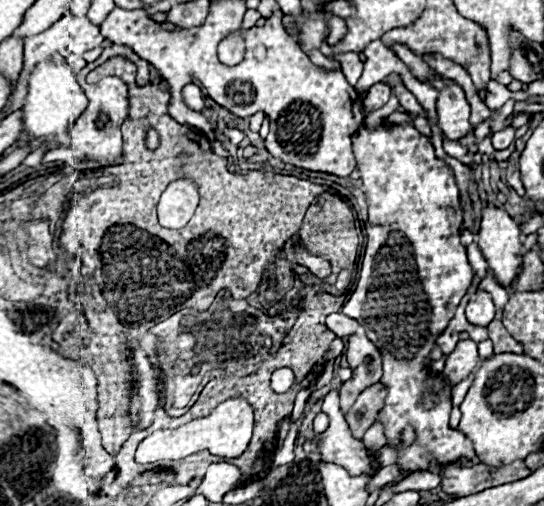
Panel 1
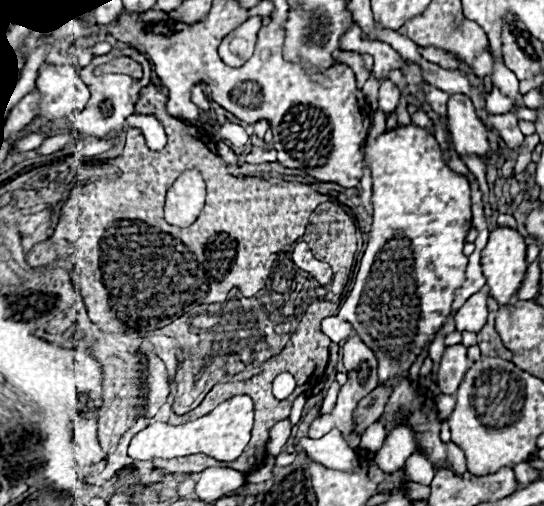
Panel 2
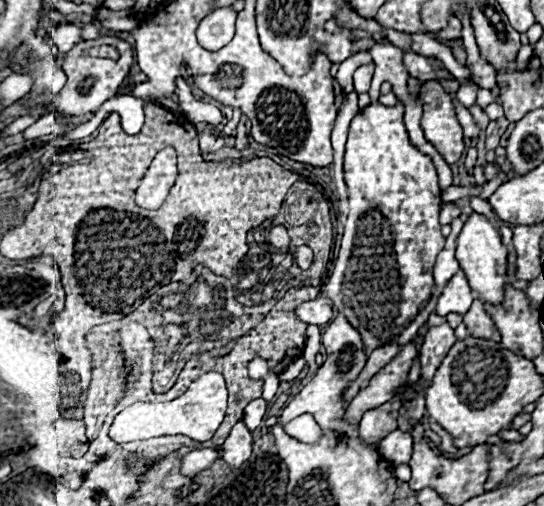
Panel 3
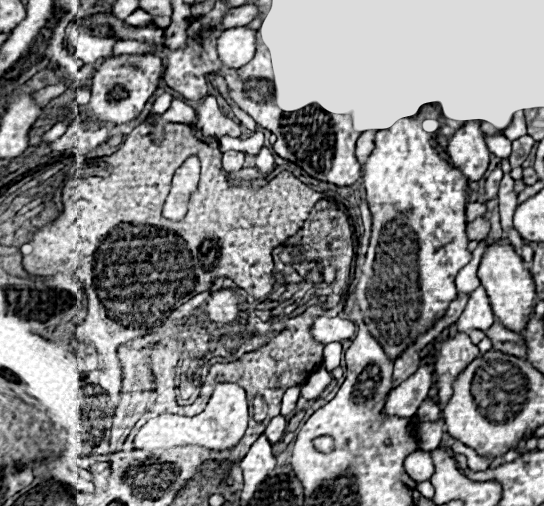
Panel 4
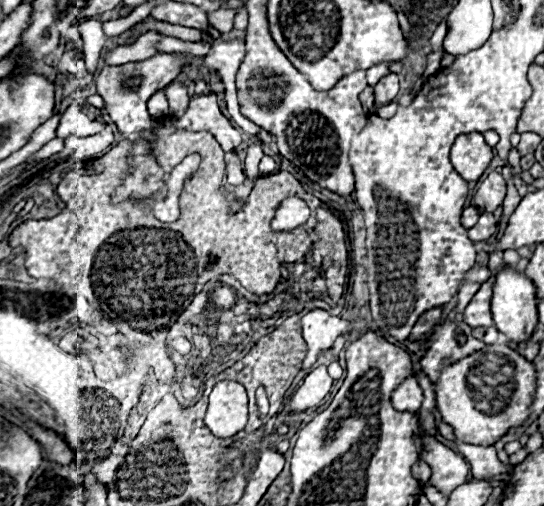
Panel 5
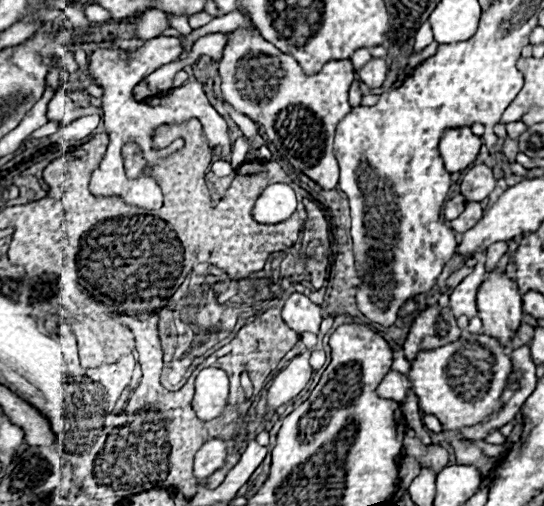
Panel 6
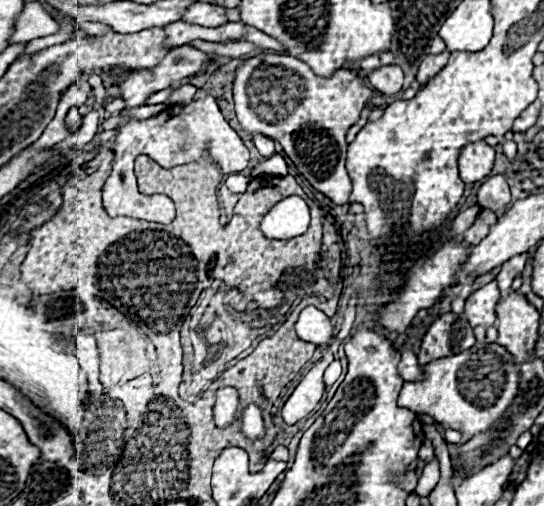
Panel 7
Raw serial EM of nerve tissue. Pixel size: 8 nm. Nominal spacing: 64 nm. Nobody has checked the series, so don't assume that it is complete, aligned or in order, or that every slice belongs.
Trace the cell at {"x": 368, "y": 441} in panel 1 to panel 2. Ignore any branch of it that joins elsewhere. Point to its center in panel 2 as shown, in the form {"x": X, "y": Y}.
{"x": 373, "y": 440}

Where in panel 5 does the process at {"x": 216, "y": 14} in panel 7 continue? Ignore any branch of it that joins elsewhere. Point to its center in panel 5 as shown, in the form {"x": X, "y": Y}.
{"x": 175, "y": 13}

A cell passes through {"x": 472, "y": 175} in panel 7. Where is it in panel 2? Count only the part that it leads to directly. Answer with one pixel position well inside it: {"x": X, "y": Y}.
{"x": 470, "y": 136}

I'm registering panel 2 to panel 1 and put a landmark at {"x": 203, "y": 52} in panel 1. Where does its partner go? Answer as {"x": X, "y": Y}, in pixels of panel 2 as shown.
{"x": 206, "y": 51}

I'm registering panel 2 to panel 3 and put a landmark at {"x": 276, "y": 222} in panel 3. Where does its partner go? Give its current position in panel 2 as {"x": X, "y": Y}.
{"x": 301, "y": 242}

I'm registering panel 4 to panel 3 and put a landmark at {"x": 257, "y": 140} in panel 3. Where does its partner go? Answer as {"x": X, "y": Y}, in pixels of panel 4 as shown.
{"x": 281, "y": 155}

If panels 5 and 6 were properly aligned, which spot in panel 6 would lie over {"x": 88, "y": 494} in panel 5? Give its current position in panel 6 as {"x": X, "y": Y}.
{"x": 70, "y": 479}

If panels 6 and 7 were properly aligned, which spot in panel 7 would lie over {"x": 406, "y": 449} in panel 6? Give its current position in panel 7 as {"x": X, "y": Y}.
{"x": 424, "y": 460}

